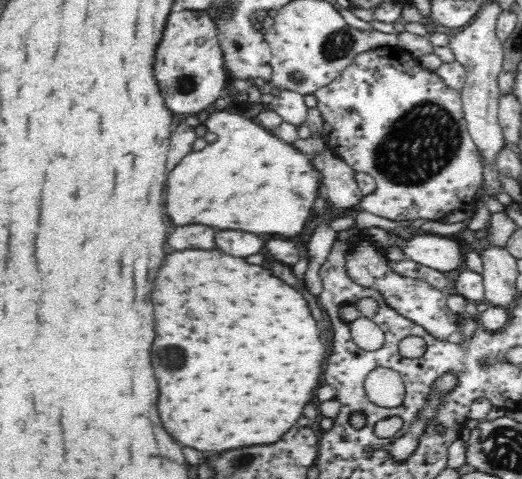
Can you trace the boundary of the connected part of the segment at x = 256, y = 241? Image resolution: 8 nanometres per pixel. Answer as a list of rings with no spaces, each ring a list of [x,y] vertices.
[[[219,230],[215,232],[215,246],[233,256],[251,256],[263,248],[263,238],[251,232]]]

